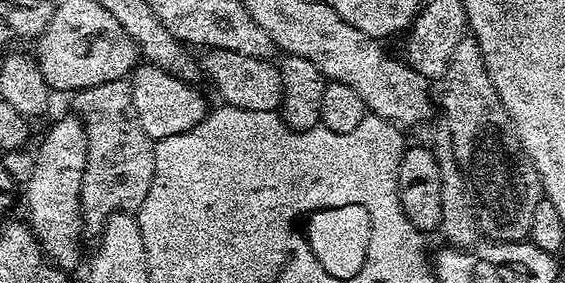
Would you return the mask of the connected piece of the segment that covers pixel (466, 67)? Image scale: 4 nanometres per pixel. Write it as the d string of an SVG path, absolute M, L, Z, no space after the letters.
M466 37L455 45L451 58L447 61L447 69L443 69L439 80L441 86L441 115L445 118L447 138L453 146L453 156L461 179L465 183L465 195L469 198L469 208L478 232L486 235L486 240L495 243L516 243L524 240L529 234L529 222L533 216L529 187L525 184L523 176L517 172L513 159L509 156L509 147L505 144L505 131L501 126L506 126L507 116L501 109L501 102L487 77L483 65L481 51L472 38Z

